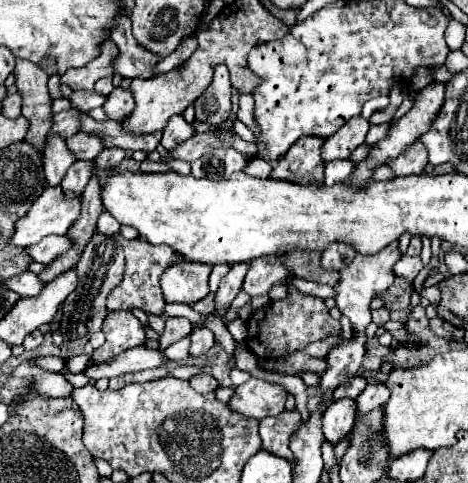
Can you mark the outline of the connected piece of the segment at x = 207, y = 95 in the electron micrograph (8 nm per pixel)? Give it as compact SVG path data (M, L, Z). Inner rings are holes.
M218 66L210 88L194 102L196 120L206 122L210 128L220 128L232 112L232 86L226 66Z

